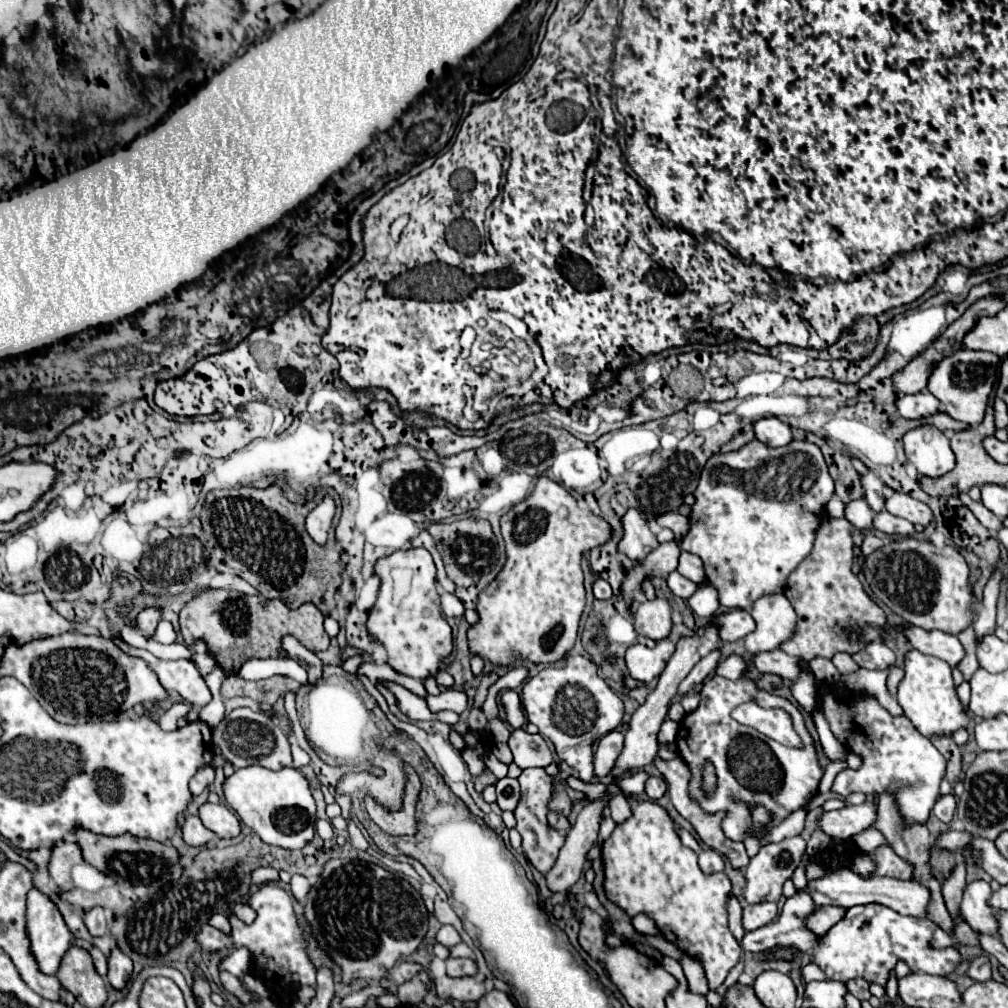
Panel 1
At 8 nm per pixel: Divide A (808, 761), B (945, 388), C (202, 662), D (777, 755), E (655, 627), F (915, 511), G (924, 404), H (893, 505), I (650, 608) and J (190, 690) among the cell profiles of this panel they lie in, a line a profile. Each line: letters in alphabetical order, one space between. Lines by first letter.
A D
B
C
E I
F H
G
J

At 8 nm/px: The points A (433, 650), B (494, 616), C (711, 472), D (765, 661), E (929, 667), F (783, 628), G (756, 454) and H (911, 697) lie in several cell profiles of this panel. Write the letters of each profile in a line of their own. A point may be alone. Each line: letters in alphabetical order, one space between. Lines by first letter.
A
B
C G
D
E H
F

